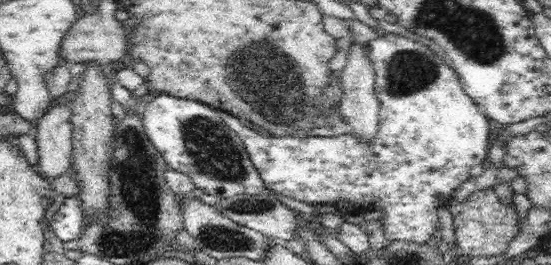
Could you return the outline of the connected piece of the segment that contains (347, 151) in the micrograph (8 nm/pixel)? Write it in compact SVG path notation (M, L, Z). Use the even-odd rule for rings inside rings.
M389 33L372 39L368 43L368 52L371 66L373 66L373 70L375 70L374 90L379 100L378 131L371 143L362 143L360 139L356 139L356 137L353 137L350 133L332 137L307 136L305 134L299 136L281 135L281 137L275 137L274 135L264 136L253 129L247 128L241 123L238 117L235 117L228 111L219 110L219 115L222 116L223 122L243 140L244 146L250 155L251 163L259 172L266 189L311 205L331 204L342 211L349 211L353 214L365 213L371 210L381 210L381 219L383 220L383 224L385 224L385 231L383 231L383 234L385 234L387 241L399 240L399 242L425 243L440 225L439 217L436 214L437 209L451 202L451 193L464 181L469 179L469 173L471 173L471 167L473 167L473 165L479 165L481 163L487 164L487 153L489 149L487 140L490 133L489 118L482 108L471 99L471 96L467 95L467 92L463 89L461 82L458 80L457 73L454 71L452 64L448 61L443 61L443 59L439 59L436 55L436 49L428 42L423 40L414 41L403 35Z

